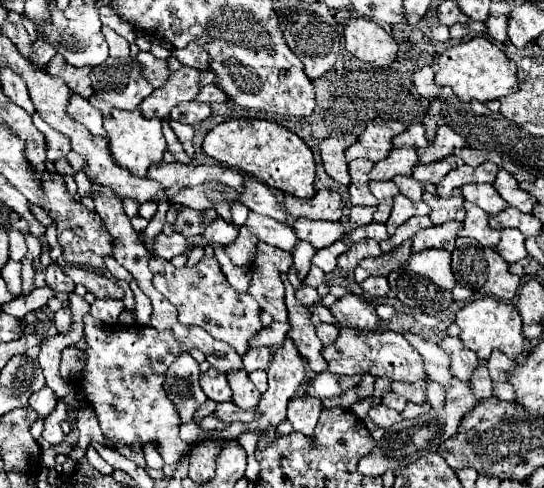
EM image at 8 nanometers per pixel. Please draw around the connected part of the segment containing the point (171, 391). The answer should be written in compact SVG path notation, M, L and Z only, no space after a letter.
M182 353L168 367L164 389L166 389L168 397L172 399L172 403L176 405L182 423L188 423L192 419L196 407L206 401L206 395L200 389L198 377L200 377L198 363L188 353Z

